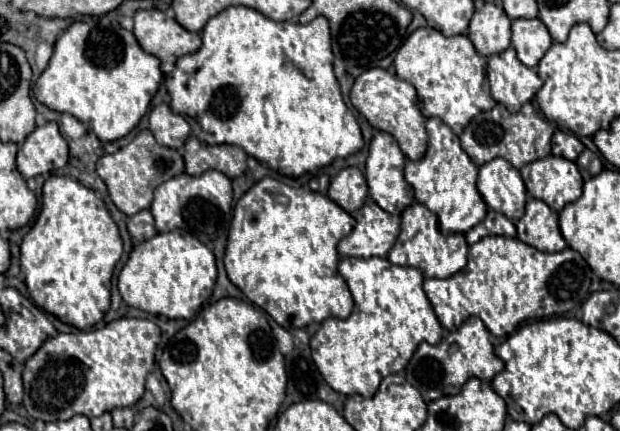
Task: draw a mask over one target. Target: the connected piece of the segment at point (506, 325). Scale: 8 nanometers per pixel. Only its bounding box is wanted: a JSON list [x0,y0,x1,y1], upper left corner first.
[424,236,592,336]

